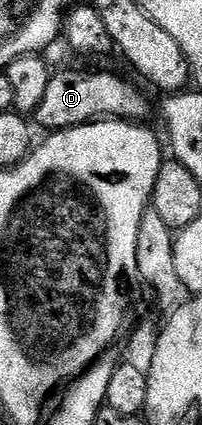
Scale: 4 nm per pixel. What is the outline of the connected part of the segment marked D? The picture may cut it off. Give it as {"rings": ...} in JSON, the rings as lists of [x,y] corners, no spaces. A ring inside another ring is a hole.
{"rings":[[[65,70],[50,77],[47,93],[35,111],[35,119],[45,132],[56,132],[102,120],[141,124],[148,114],[149,98],[135,83],[117,74],[100,74],[97,70]]]}

